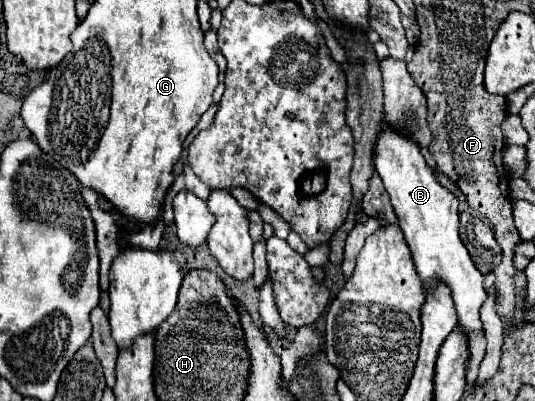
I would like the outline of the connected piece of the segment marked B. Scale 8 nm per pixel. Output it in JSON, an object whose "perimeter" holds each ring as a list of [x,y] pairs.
{"perimeter":[[[386,127],[382,129],[378,145],[374,149],[374,167],[390,195],[392,207],[398,217],[398,225],[410,247],[422,287],[426,291],[432,291],[434,285],[444,283],[454,299],[454,309],[458,315],[456,329],[460,329],[464,335],[484,331],[480,307],[488,299],[488,293],[484,289],[484,275],[474,265],[468,249],[464,247],[458,235],[456,195],[436,181],[434,171],[428,167],[414,141],[402,137],[400,133],[386,131]]]}

